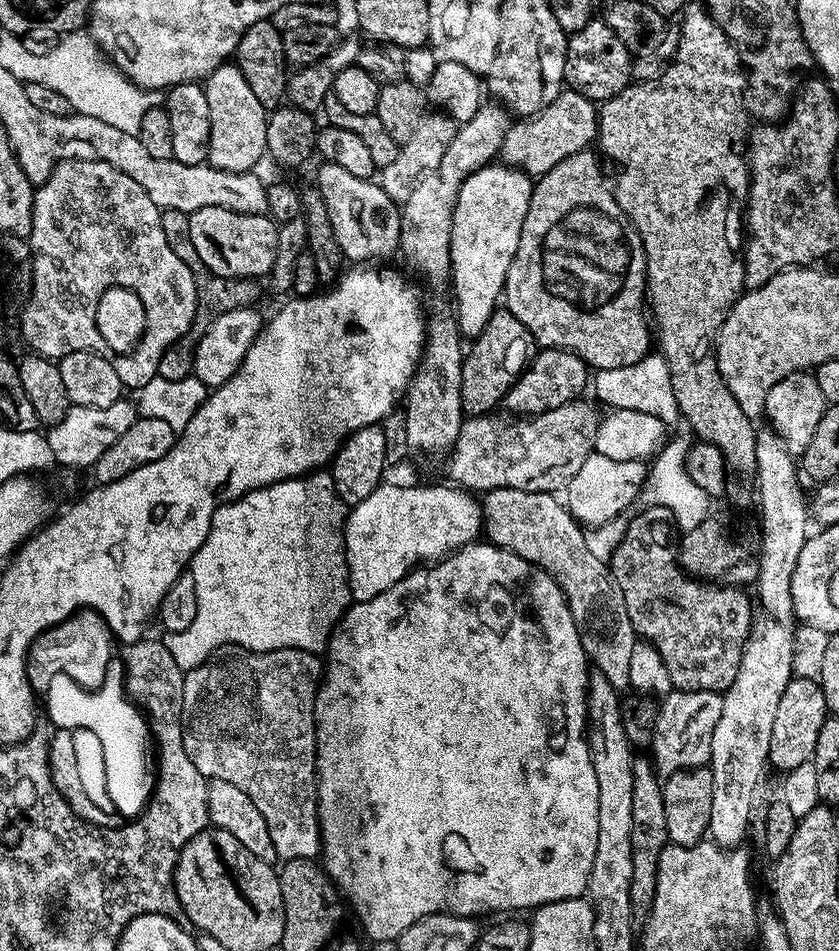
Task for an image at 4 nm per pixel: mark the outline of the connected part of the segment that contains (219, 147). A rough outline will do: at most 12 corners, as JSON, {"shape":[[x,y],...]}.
{"shape":[[234,62],[207,73],[207,163],[251,172],[268,112]]}

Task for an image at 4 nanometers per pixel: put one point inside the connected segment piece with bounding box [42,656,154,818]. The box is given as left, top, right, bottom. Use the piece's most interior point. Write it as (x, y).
(122, 729)

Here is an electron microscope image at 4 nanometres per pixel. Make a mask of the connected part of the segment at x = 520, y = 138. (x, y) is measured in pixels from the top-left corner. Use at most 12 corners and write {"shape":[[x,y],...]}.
{"shape":[[563,90],[509,127],[499,159],[545,176],[598,136],[598,108]]}

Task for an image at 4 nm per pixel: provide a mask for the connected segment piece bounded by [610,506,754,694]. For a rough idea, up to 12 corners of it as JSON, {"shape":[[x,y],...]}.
{"shape":[[666,508],[612,552],[673,689],[725,693],[754,600],[687,575]]}

